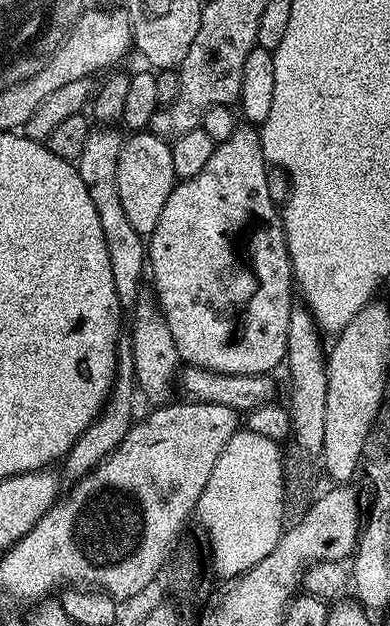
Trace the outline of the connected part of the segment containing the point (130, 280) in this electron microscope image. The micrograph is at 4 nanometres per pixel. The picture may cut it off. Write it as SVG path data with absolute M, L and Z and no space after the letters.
M116 128L93 129L82 150L78 169L86 192L90 192L90 200L94 200L94 212L98 212L102 223L102 236L106 236L106 252L110 252L110 268L114 272L114 292L118 292L121 307L132 308L142 294L140 281L146 278L146 238L130 224L122 209L122 199L118 197L118 156L122 156L124 144L125 139L120 138Z

